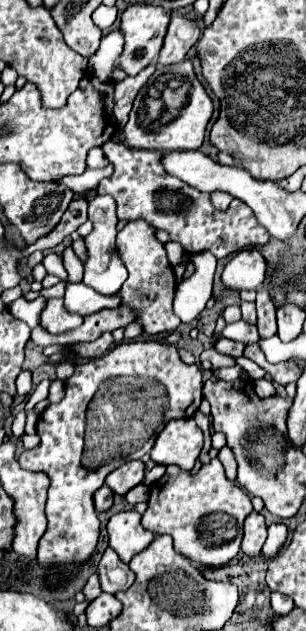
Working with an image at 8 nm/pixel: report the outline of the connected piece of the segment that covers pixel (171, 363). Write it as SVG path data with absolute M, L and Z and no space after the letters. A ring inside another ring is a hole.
M125 342L117 344L113 350L99 358L83 360L75 366L75 374L65 382L65 398L61 404L51 404L41 416L37 424L37 436L41 444L33 450L27 450L19 456L19 464L31 472L45 472L49 476L49 498L47 498L47 530L39 540L39 564L41 568L49 568L53 564L69 564L69 562L85 562L93 554L99 540L99 518L93 506L93 492L103 486L105 476L119 468L121 464L141 458L143 444L133 440L135 448L127 452L111 452L111 456L95 456L95 464L83 464L83 434L85 434L85 410L97 392L99 384L105 378L119 376L149 376L157 378L169 392L169 408L165 412L165 420L169 416L175 418L191 418L201 404L201 368L189 366L181 362L175 346L165 346L161 342ZM139 446L139 448L137 448ZM99 464L99 466L97 466Z

